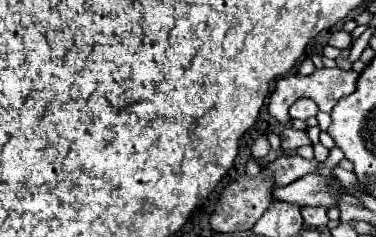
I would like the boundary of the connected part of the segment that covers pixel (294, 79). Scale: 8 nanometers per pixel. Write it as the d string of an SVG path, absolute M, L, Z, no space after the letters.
M321 68L321 70L315 70L311 76L299 76L299 74L285 76L285 78L277 80L267 108L269 108L271 116L275 116L279 122L289 122L291 120L287 114L289 106L299 98L311 98L319 106L320 111L330 113L343 96L347 96L355 90L357 76L359 74L355 70L341 70L341 68Z

